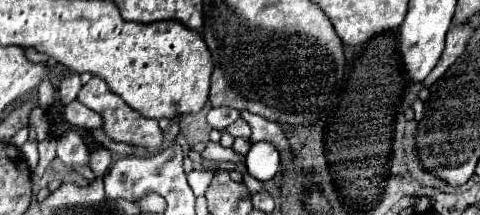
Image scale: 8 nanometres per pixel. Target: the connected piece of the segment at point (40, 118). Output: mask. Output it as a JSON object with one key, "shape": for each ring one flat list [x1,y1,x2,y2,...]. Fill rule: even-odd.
{"shape":[[36,107,31,111,29,116,30,123,36,128,37,140,39,142,46,139,49,136,48,132,50,132,50,122,48,128,47,116,44,114,47,114,45,110]]}

